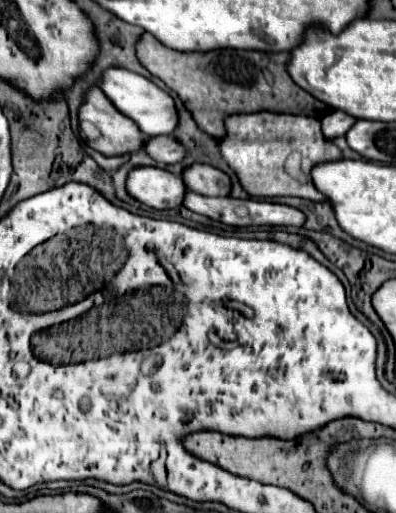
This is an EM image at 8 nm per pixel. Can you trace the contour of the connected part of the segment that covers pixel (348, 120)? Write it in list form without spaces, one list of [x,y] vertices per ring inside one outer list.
[[[333,111],[329,113],[327,117],[321,119],[321,125],[323,125],[323,135],[329,137],[329,139],[335,139],[335,137],[343,137],[347,133],[347,129],[351,129],[351,123],[355,123],[357,117],[345,113],[345,111]]]

